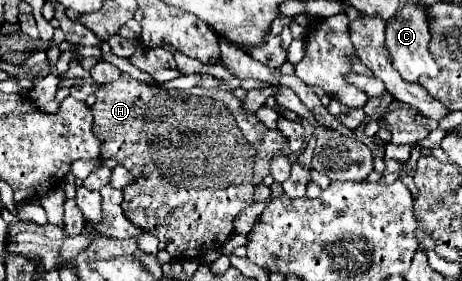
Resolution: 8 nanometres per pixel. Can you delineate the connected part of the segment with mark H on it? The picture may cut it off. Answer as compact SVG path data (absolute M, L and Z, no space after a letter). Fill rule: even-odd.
M122 78L122 80L116 80L116 82L104 86L102 90L98 90L96 92L96 102L92 104L90 110L92 110L92 116L94 116L94 128L92 128L92 132L100 140L100 156L102 158L114 158L120 166L124 166L134 176L134 182L128 184L122 190L124 192L124 202L122 202L124 216L130 222L134 222L136 226L140 226L144 232L154 234L160 240L158 248L166 250L176 260L180 260L180 258L196 258L196 252L212 250L212 246L218 248L218 246L222 246L234 234L234 220L236 220L236 216L246 206L254 203L254 188L268 176L270 160L272 160L274 152L282 150L288 144L288 138L282 132L266 128L256 118L256 114L250 114L244 109L242 102L232 92L216 90L216 88L194 86L190 90L178 90L178 88L176 90L158 90L158 88L150 86L150 84L144 84L144 82L138 82L138 80L124 80Z

